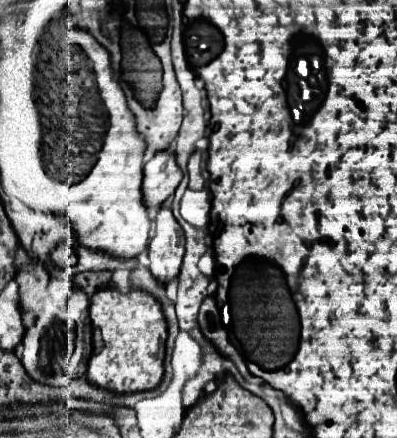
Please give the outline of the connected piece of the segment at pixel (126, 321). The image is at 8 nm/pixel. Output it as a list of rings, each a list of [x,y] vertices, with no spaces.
[[[106,288],[92,296],[90,320],[92,334],[98,338],[100,350],[94,350],[88,360],[86,380],[92,386],[116,394],[154,390],[164,376],[166,320],[160,312],[160,304],[140,290],[120,294],[116,288]]]

